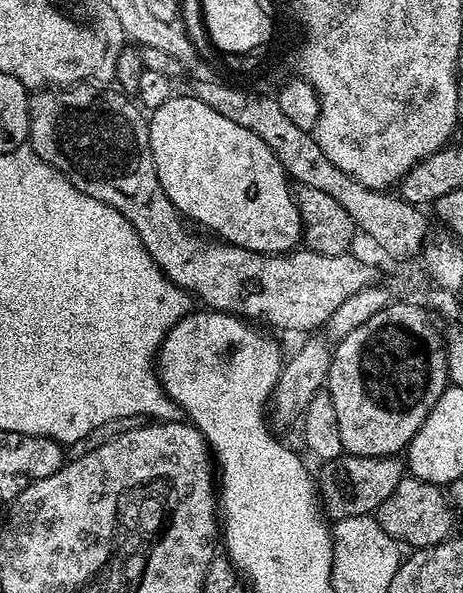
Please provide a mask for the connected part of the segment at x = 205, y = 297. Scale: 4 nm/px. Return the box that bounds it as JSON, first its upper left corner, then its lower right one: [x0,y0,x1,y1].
[28,84,375,332]

